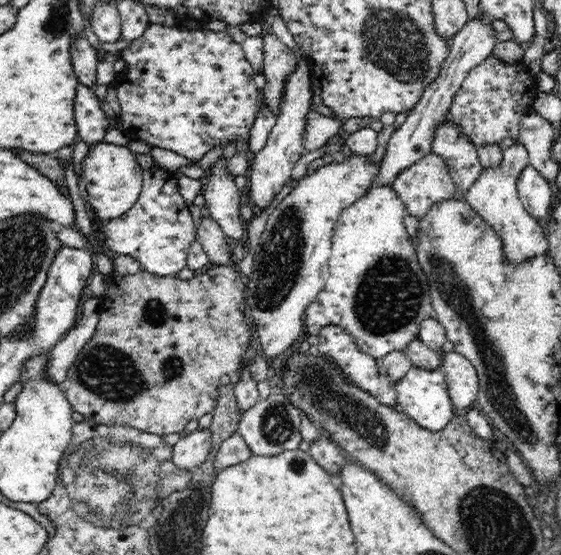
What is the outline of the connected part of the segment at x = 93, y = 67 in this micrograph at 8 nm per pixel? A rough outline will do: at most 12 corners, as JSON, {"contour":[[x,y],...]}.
{"contour":[[86,39],[72,44],[79,84],[95,89],[99,57]]}

